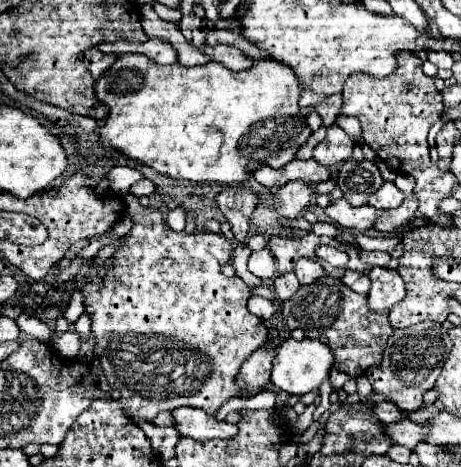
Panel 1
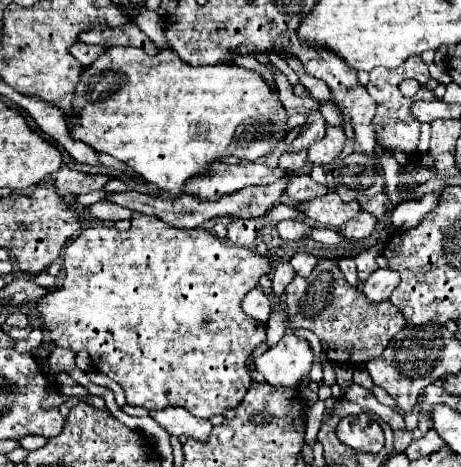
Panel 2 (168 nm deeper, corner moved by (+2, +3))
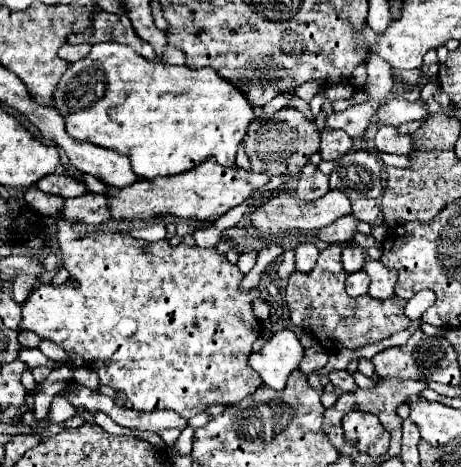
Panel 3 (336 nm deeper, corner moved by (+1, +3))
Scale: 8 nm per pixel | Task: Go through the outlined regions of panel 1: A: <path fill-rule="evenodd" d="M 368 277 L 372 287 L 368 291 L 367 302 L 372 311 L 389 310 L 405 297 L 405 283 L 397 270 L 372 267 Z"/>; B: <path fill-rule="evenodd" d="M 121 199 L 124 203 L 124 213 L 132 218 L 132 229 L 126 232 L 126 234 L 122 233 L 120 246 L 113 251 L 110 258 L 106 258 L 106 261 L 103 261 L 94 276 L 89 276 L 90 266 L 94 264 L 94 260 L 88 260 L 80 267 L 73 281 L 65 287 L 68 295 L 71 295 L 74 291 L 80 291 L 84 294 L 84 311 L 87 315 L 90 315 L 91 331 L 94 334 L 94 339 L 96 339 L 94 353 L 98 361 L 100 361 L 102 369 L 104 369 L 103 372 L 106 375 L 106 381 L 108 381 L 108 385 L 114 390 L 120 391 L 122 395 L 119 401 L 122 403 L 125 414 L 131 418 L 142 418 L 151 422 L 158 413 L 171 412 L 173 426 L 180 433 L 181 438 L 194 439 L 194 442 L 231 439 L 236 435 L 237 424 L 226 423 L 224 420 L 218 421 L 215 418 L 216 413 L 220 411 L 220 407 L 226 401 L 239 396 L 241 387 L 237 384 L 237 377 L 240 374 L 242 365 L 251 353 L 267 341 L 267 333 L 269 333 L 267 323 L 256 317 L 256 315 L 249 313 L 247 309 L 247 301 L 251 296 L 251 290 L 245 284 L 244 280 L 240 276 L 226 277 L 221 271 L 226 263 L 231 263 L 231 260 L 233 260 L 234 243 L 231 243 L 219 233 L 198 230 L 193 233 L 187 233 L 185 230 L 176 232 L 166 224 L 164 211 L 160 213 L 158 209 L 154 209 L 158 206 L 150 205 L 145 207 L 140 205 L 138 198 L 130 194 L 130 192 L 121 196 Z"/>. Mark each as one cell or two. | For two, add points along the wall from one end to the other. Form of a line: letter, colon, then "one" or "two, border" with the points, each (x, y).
A: one
B: two, border (170, 411), (175, 406), (188, 405), (204, 410), (214, 418)

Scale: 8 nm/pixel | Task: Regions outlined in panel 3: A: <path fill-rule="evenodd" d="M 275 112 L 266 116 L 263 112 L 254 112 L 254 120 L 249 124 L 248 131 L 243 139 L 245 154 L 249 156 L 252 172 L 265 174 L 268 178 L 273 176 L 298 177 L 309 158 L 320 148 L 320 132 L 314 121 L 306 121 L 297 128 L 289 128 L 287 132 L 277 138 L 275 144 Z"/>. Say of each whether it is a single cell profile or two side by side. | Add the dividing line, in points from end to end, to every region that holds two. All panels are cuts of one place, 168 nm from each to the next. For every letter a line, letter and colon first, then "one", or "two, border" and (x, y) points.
A: one

